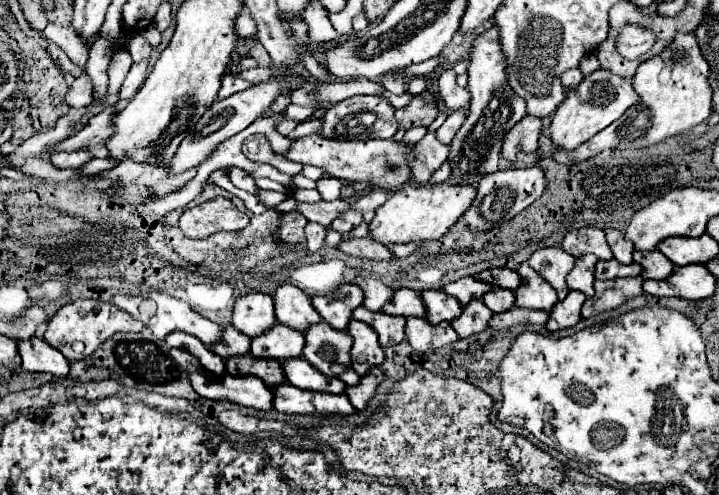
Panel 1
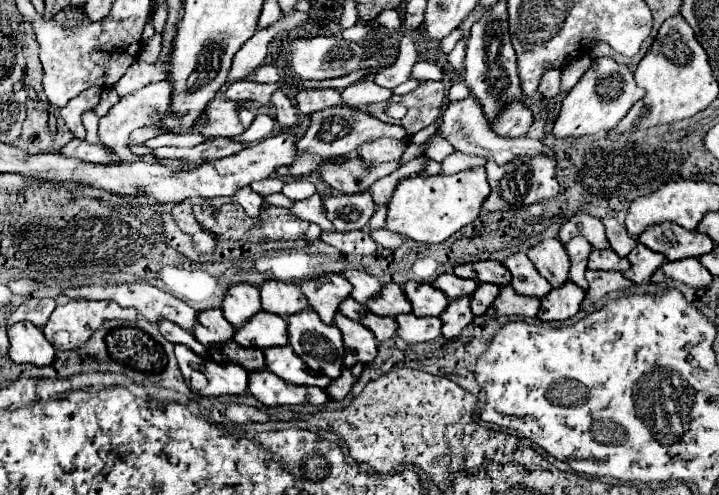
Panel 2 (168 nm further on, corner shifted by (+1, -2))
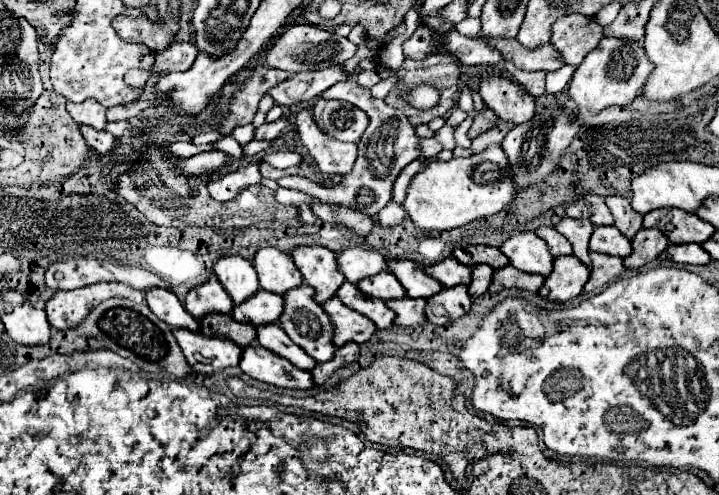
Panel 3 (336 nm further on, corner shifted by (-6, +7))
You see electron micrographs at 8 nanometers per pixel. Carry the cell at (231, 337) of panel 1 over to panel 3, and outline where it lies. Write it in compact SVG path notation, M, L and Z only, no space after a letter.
M212 275L206 283L188 291L184 307L194 319L204 319L204 315L212 315L212 313L230 315L234 303L220 285L220 281Z

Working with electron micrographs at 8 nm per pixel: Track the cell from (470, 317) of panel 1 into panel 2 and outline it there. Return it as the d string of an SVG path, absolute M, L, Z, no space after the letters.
M459 296L455 300L451 300L447 304L447 308L441 312L441 322L443 322L443 336L445 338L455 338L459 336L459 332L471 324L473 320L473 312L469 308L469 296Z

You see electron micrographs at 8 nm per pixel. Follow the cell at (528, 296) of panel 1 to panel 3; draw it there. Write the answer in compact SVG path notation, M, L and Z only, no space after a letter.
M518 233L510 237L500 251L510 259L510 265L524 273L538 273L546 277L552 271L554 259L548 253L548 245L544 239L536 237L536 233Z

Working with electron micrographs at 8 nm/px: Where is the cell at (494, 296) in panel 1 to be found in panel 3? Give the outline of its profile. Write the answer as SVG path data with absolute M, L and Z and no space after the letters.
M476 265L472 269L472 283L468 285L468 293L476 299L480 295L484 295L490 287L490 281L492 281L492 267L488 265Z

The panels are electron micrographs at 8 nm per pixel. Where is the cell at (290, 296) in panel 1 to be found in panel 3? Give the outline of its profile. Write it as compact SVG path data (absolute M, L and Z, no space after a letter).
M266 247L256 253L254 269L258 273L260 287L276 295L286 295L292 287L300 287L304 283L292 257L274 247Z

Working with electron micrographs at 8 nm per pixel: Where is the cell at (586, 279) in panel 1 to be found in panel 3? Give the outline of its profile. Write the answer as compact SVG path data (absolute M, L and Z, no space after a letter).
M564 217L564 219L556 225L556 229L572 243L574 255L576 255L586 267L590 267L588 243L590 243L594 225L592 225L588 219L570 219L570 217Z

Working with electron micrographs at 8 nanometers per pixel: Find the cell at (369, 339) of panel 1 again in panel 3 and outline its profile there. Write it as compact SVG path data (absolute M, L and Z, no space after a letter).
M338 297L328 299L322 307L332 319L336 347L342 347L350 341L362 345L362 343L370 341L370 337L376 333L376 325L368 317L360 315L354 309L348 309Z

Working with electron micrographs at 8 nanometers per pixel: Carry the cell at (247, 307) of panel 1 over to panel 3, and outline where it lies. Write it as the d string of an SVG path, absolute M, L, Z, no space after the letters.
M232 255L218 259L214 263L214 273L220 279L222 287L228 291L228 295L232 297L234 305L244 303L244 299L256 295L256 291L260 289L256 279L256 269L244 257Z

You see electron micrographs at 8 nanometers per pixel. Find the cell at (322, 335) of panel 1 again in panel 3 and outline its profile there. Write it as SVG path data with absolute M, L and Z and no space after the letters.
M304 283L284 295L284 313L280 317L280 325L286 331L286 335L296 345L300 345L310 357L314 357L318 363L324 363L334 357L336 347L332 343L332 323L330 323L328 315L322 311L322 307L314 301L314 291L308 283Z

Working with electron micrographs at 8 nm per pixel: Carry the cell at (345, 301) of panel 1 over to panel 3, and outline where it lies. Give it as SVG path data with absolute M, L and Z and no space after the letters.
M298 247L292 251L292 259L300 269L304 281L316 289L316 303L326 303L336 295L346 281L338 269L336 255L324 247Z

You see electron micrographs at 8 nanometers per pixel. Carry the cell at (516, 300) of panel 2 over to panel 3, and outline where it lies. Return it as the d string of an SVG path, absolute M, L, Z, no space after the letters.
M508 265L508 267L494 271L490 293L502 293L504 289L520 289L528 293L538 293L542 285L544 285L544 279L540 275L516 271L516 267Z

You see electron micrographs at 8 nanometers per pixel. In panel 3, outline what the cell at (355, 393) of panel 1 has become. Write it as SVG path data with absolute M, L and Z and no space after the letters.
M334 355L334 359L332 361L328 361L328 363L318 363L316 365L316 369L312 369L312 377L314 377L314 383L316 385L324 385L340 367L344 367L346 365L346 361L344 361L344 357L342 355Z

